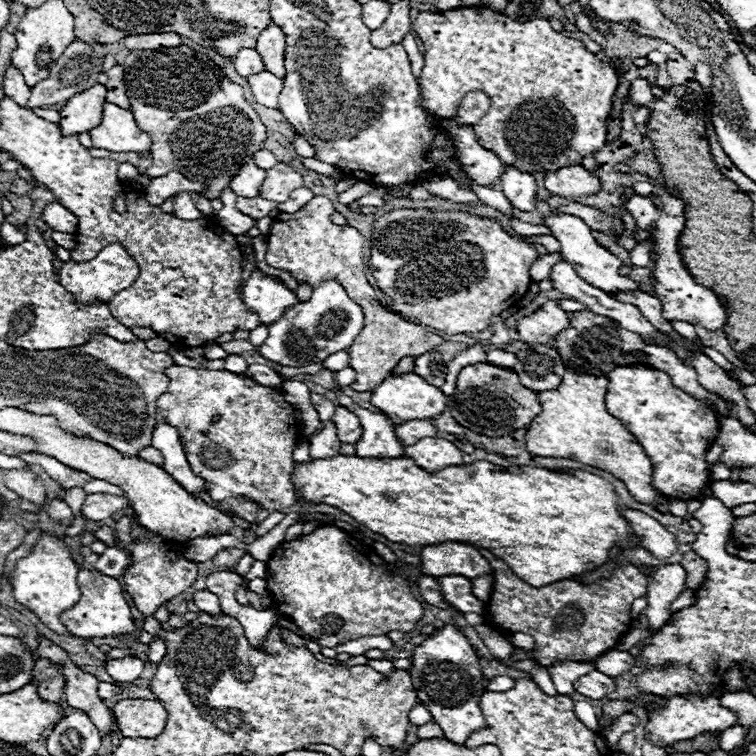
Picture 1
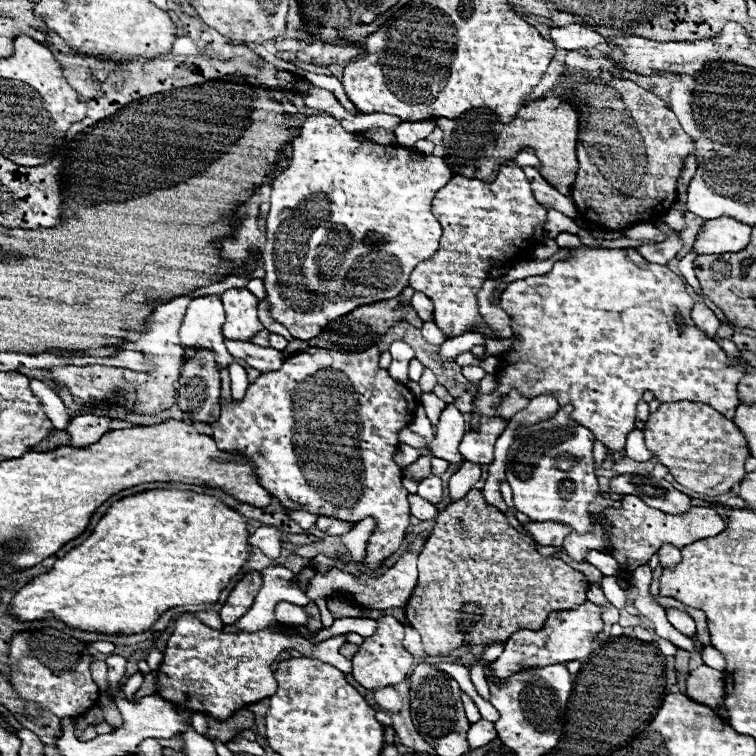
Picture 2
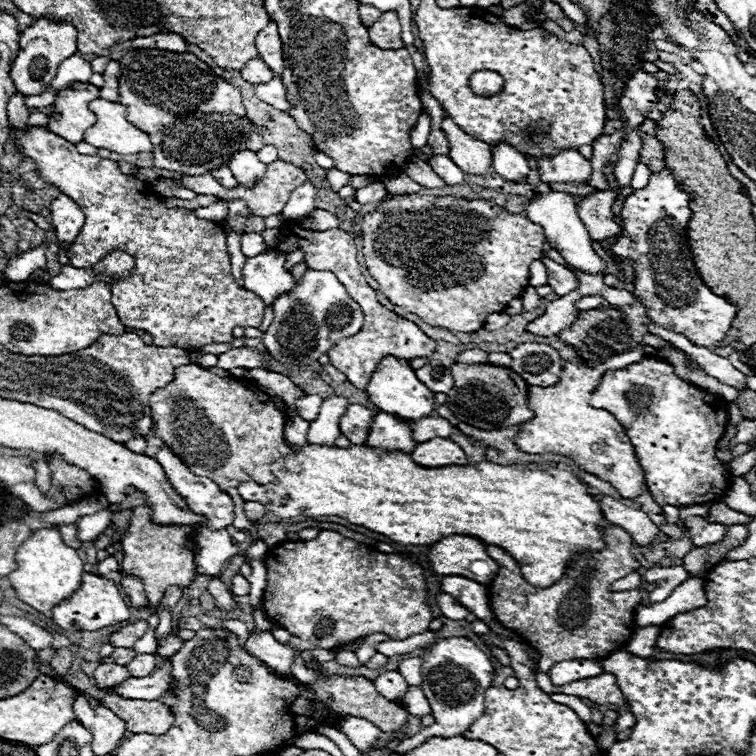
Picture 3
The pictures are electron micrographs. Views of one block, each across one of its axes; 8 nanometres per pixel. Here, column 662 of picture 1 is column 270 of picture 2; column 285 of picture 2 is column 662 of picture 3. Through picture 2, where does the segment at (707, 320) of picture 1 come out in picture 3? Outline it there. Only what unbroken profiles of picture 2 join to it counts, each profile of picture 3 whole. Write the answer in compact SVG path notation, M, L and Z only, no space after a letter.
M666 168L652 174L646 188L634 190L626 196L620 212L622 234L614 238L610 250L616 256L634 260L636 298L654 322L660 322L660 326L668 330L686 334L686 338L698 346L712 348L716 342L722 342L730 330L736 306L732 306L726 298L716 296L694 268L686 234L688 220L692 216L688 204L688 194Z

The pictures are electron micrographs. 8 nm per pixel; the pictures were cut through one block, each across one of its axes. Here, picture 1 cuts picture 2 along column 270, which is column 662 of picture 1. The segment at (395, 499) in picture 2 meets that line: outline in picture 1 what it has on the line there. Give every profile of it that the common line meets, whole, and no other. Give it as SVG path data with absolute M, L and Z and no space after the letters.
M616 366L606 378L606 410L624 422L648 454L652 462L652 486L668 498L700 500L710 484L706 452L714 444L720 428L716 410L676 388L668 374L652 366Z

